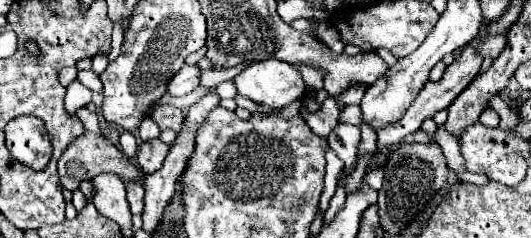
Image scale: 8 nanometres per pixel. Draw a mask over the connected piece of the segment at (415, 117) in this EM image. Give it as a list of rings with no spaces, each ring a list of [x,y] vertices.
[[[478,40],[470,42],[470,44],[464,48],[460,60],[454,62],[454,64],[450,64],[450,66],[446,68],[446,72],[444,72],[444,76],[442,76],[440,82],[426,82],[426,86],[422,86],[422,90],[418,92],[418,98],[414,98],[414,102],[410,104],[410,110],[406,110],[406,114],[402,114],[402,118],[400,118],[398,122],[394,122],[394,126],[386,126],[386,130],[382,130],[382,134],[378,134],[376,154],[386,154],[386,162],[388,162],[388,158],[390,158],[390,152],[388,152],[388,150],[390,150],[390,146],[398,144],[404,136],[416,132],[416,130],[420,128],[420,124],[424,122],[424,118],[434,116],[438,110],[446,110],[446,108],[454,102],[454,98],[478,76],[480,64],[482,64],[482,56],[474,50],[476,42],[478,42]]]

